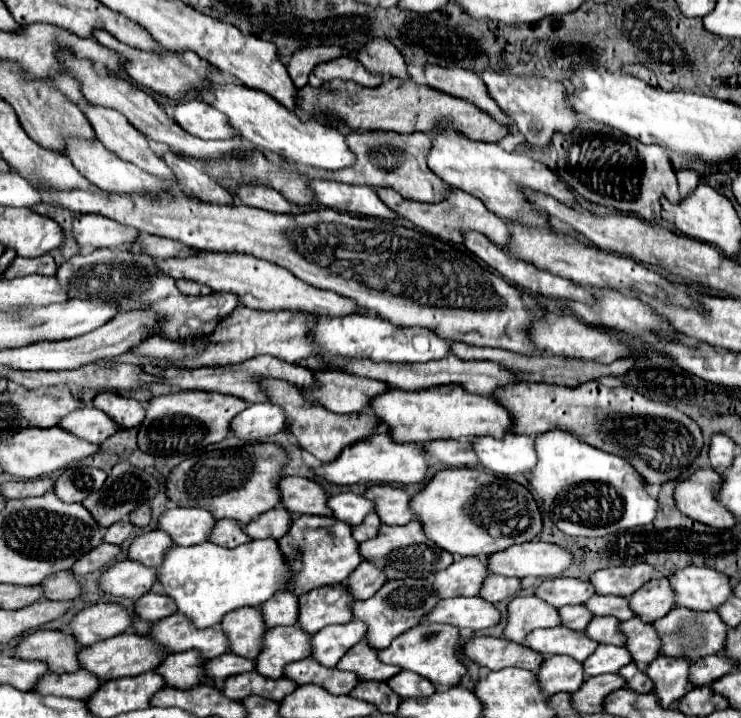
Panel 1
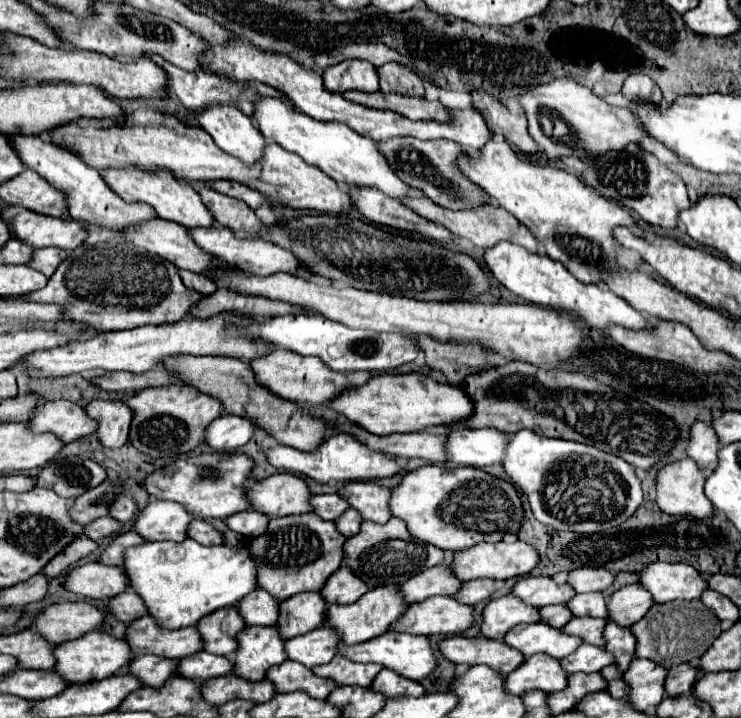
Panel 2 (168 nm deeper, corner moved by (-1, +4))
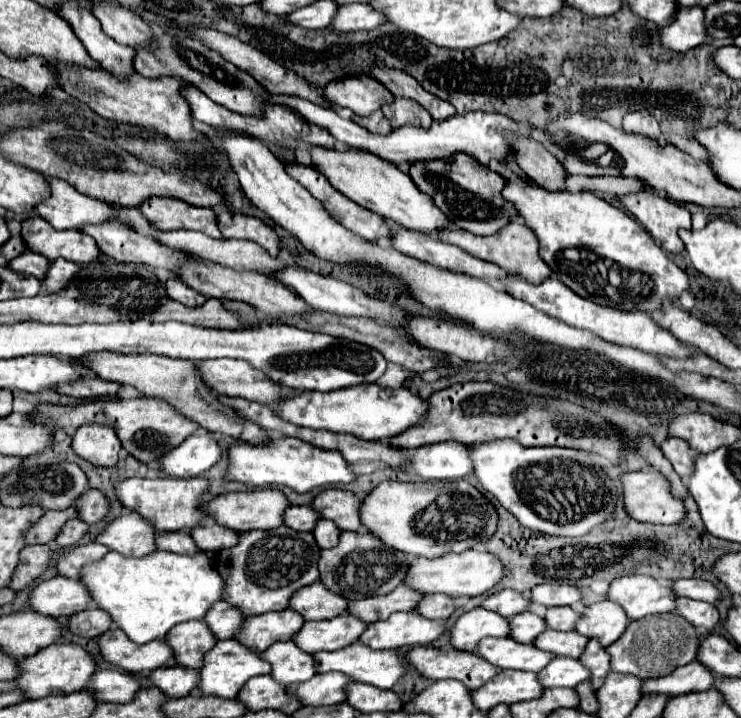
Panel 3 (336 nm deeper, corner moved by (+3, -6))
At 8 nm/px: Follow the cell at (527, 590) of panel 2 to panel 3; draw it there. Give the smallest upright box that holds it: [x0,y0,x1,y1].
[481,590,531,620]

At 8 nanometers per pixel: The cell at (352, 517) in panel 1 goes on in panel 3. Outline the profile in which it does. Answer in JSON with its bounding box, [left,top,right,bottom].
[285,506,321,532]

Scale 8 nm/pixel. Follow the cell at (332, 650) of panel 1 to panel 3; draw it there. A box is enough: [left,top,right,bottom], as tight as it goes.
[261,642,317,686]

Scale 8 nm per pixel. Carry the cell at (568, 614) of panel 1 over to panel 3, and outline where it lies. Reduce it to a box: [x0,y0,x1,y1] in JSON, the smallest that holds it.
[511,612,547,642]

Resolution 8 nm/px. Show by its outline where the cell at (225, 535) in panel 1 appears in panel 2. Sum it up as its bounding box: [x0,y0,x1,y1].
[187,520,221,546]

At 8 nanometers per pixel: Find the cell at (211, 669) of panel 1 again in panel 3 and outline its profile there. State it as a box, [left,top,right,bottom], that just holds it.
[149,666,199,698]

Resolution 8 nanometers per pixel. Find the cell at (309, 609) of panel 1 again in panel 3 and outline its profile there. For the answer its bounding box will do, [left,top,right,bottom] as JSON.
[237,608,305,652]

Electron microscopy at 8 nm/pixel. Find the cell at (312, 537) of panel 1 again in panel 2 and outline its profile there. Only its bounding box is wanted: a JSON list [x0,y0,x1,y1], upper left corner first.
[247,512,345,602]

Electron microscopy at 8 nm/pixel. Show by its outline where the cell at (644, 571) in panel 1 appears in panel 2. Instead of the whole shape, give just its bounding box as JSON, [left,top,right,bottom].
[567,568,613,592]

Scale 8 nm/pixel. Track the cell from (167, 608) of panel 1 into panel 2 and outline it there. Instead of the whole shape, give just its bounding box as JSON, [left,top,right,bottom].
[107,590,147,624]

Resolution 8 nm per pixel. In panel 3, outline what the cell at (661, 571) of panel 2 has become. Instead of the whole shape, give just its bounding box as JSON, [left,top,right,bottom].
[609,576,677,620]

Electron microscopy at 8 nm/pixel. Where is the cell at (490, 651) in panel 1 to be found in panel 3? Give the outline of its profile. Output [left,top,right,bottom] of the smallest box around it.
[407,646,501,690]

